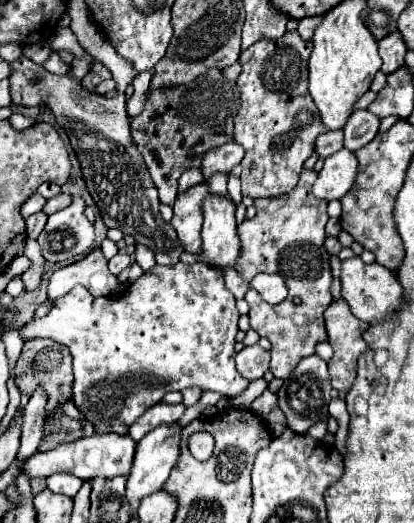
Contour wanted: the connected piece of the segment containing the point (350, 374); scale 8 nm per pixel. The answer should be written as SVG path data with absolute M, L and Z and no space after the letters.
M334 300L326 312L328 344L334 348L334 356L328 362L332 388L348 392L356 380L356 362L368 350L368 342L362 340L364 324L350 312L346 300Z

